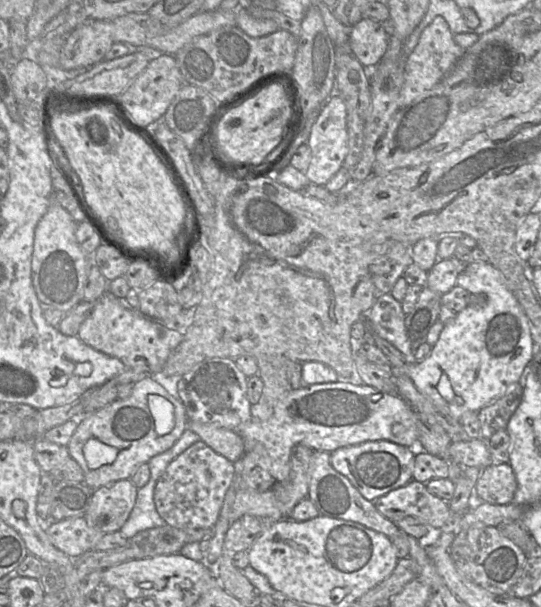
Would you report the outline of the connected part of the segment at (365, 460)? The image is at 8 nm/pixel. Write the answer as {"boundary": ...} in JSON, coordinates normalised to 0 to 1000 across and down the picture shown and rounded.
{"boundary":[[[712,725],[678,727],[616,743],[612,766],[640,784],[675,822],[691,827],[763,789],[767,740]]]}

